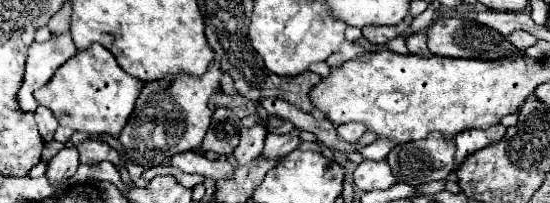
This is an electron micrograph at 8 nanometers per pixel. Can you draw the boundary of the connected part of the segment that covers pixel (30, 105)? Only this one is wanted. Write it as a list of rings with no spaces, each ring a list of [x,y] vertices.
[[[64,32],[62,36],[52,36],[48,42],[42,42],[42,44],[34,42],[28,48],[24,80],[20,84],[20,92],[16,94],[16,100],[22,112],[34,112],[38,108],[38,102],[34,100],[32,92],[44,86],[52,78],[52,74],[74,54],[76,54],[76,48],[68,32]]]

